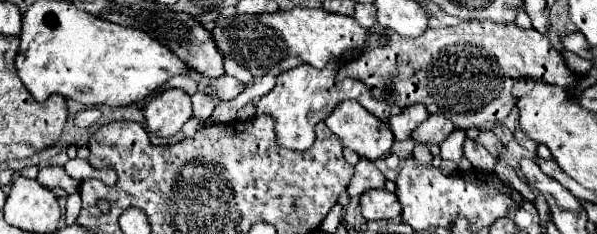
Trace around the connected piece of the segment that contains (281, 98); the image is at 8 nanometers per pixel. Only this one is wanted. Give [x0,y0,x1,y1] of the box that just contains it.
[255,63,401,151]

